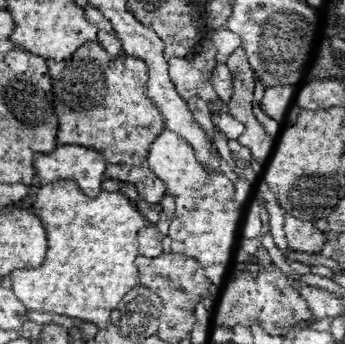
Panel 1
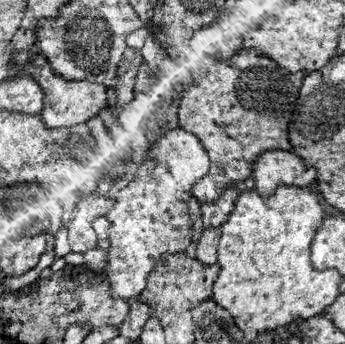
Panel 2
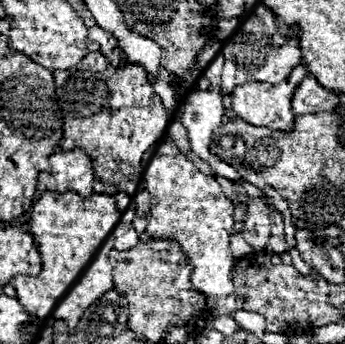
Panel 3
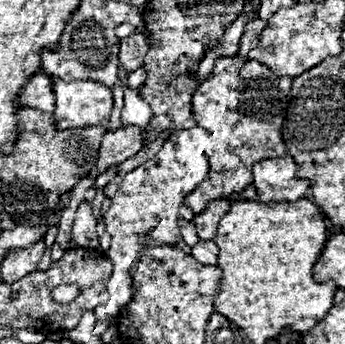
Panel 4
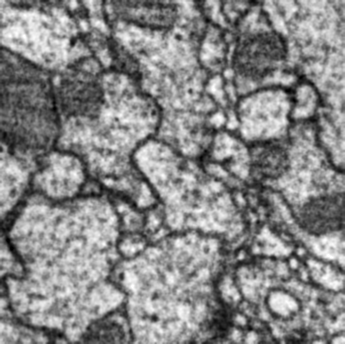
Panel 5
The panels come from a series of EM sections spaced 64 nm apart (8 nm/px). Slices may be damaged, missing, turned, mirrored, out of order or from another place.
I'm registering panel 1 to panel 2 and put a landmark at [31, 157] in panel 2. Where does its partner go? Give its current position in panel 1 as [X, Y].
[303, 154]

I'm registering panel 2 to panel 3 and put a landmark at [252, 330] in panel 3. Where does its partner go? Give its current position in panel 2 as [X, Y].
[81, 339]

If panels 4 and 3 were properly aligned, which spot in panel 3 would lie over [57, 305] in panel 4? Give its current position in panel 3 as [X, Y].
[284, 309]

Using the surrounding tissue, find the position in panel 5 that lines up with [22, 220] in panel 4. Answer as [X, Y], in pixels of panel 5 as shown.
[327, 228]

